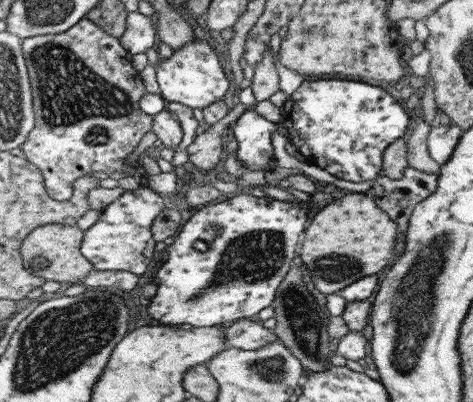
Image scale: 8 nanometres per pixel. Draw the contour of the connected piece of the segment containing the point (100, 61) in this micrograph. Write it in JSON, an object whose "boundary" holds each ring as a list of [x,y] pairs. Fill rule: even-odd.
{"boundary":[[[81,18],[74,23],[68,30],[53,35],[36,35],[22,40],[21,51],[28,71],[28,80],[31,88],[33,101],[33,115],[35,118],[34,126],[27,134],[25,141],[21,144],[24,158],[32,163],[43,176],[46,194],[55,199],[55,201],[67,201],[72,195],[72,184],[78,178],[87,176],[88,173],[106,173],[125,172],[124,159],[133,148],[139,143],[139,139],[144,133],[152,129],[152,115],[145,114],[139,109],[137,101],[142,95],[145,95],[145,88],[139,72],[131,65],[132,55],[119,43],[118,38],[105,33],[97,24],[89,19]]]}

